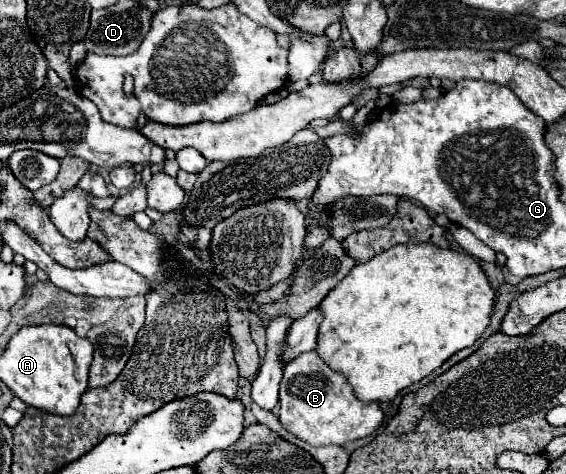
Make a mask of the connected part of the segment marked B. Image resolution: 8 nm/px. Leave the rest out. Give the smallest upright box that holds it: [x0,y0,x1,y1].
[278,351,384,445]

